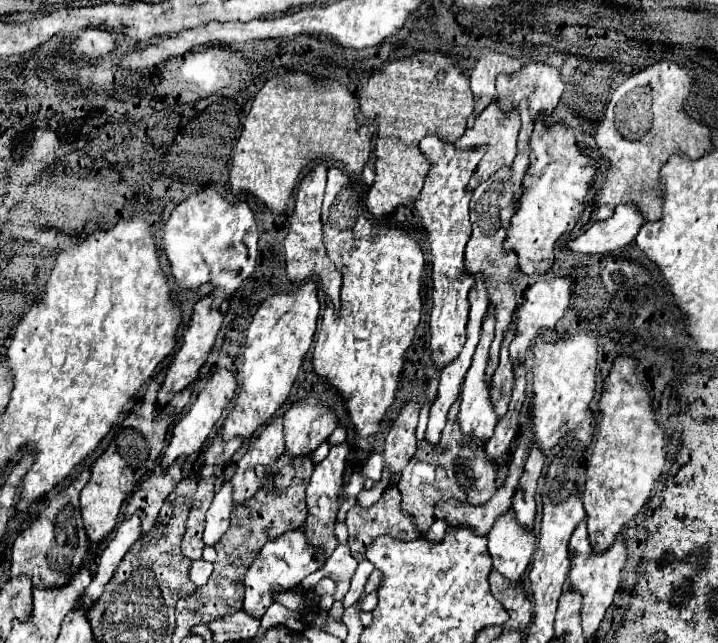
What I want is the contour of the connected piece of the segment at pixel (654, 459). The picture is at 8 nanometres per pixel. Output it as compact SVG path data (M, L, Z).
M619 357L605 381L599 399L599 425L595 445L587 459L583 507L593 553L607 551L623 527L639 513L663 471L667 441L655 423L655 413L647 389L637 381L637 363Z

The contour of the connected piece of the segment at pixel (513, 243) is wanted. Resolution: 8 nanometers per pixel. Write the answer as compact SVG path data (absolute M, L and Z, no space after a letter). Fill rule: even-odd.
M535 123L529 149L529 165L521 181L523 195L511 219L505 249L513 251L519 257L517 267L525 275L545 275L553 265L555 241L565 231L571 231L583 213L583 199L593 181L595 167L589 163L589 157L585 157L575 145L571 129L565 125L545 127L541 123Z

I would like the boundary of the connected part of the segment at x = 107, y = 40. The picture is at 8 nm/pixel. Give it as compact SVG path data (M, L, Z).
M85 29L85 31L71 43L71 53L83 55L85 59L109 55L113 49L115 49L113 33L109 33L109 31L105 31L105 29Z

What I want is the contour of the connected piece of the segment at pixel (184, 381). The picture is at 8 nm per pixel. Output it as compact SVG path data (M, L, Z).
M203 297L195 307L193 307L193 315L191 315L191 323L187 325L183 337L181 337L181 345L179 345L179 351L173 355L171 359L171 365L165 373L165 379L161 383L161 389L157 393L157 405L159 409L163 409L165 405L169 405L171 397L179 391L183 391L187 385L191 385L195 379L197 379L197 373L201 369L201 365L205 363L213 343L215 343L215 337L221 329L221 321L223 321L223 313L217 311L217 309L211 309L211 297Z

